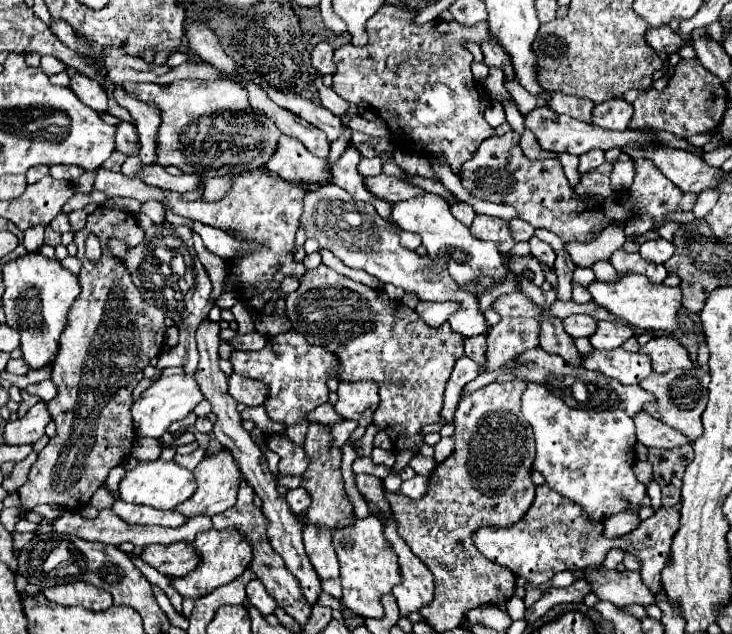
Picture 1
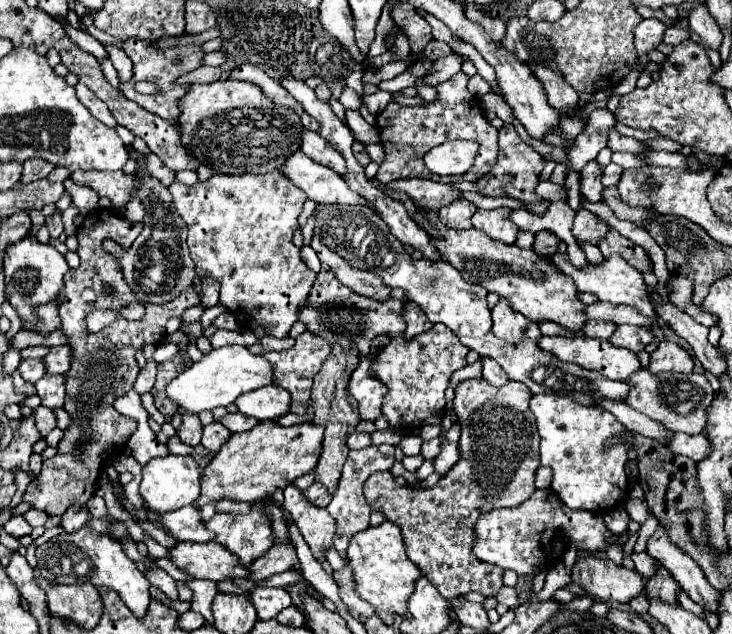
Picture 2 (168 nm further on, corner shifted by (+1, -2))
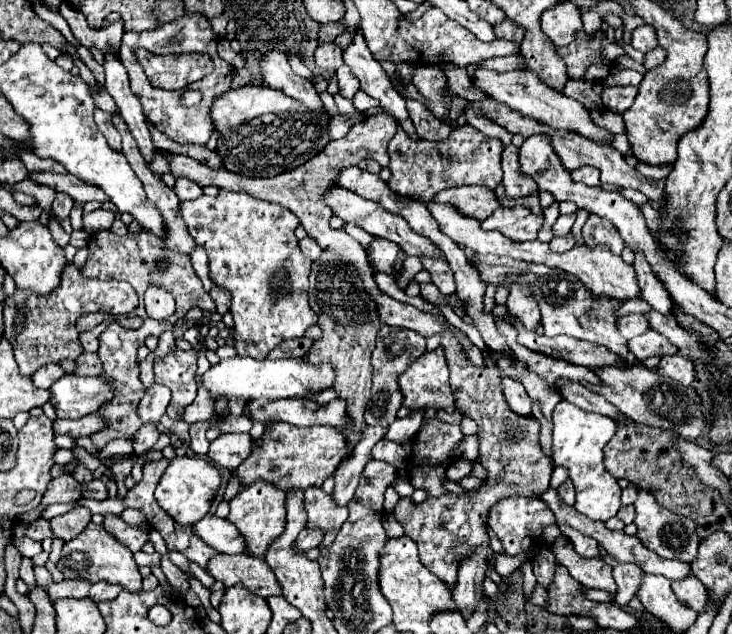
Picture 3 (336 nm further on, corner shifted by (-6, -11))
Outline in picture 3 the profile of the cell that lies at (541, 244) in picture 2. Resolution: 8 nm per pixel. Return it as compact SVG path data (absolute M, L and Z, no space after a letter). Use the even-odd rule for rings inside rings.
M568 233L568 235L564 235L564 237L554 237L554 239L550 241L550 249L552 249L552 251L558 251L558 253L570 251L574 245L576 245L576 239L574 239L572 233Z

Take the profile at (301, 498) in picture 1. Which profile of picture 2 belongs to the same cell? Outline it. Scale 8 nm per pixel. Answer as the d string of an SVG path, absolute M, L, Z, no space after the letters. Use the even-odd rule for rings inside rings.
M315 482L313 486L309 486L309 488L303 492L303 496L305 496L311 504L315 504L315 506L319 506L319 508L327 508L327 504L331 502L331 496L327 494L327 488L325 488L325 486L319 486L319 482Z

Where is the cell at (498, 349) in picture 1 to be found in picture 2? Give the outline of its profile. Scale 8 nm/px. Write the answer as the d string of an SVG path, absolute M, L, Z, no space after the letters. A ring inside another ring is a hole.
M503 300L491 310L491 316L493 316L493 334L509 344L519 344L521 340L539 342L541 338L539 324L531 322L517 310L511 310L511 306L507 306L507 302Z

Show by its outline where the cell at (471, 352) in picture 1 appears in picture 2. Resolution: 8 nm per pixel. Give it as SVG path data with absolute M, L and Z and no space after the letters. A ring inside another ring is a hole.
M481 358L481 366L483 366L483 378L493 384L493 386L503 386L509 382L507 374L503 374L501 366L493 360L493 358Z

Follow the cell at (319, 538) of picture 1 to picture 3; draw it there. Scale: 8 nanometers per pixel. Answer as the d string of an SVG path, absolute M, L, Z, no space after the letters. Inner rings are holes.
M308 487L304 491L304 507L308 513L308 527L322 527L324 531L340 529L348 517L348 509L340 507L334 497L320 487Z

